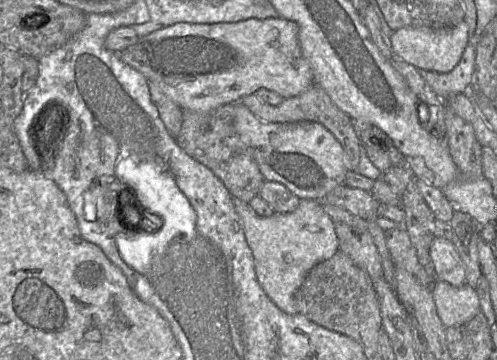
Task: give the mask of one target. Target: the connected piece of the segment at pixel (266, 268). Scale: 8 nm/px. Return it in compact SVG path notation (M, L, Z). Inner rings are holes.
M233 198L234 204L235 204L235 209L239 215L240 221L243 226L243 230L245 233L246 241L251 248L251 251L253 253L254 257L254 262L255 262L255 271L256 271L256 276L257 280L267 295L267 297L284 313L286 314L297 314L298 313L298 308L297 308L297 303L296 303L296 298L295 294L298 288L300 287L301 283L303 282L306 274L308 271L315 266L317 263L327 260L331 258L338 250L338 240L337 236L335 233L335 223L333 220L330 218L330 216L325 212L323 203L322 201L318 200L311 200L311 199L301 199L299 206L292 212L289 213L273 213L269 217L261 217L257 215L254 210L249 206L249 203L246 203L238 198Z

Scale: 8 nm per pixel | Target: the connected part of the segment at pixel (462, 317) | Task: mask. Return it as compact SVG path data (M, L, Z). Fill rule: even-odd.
M436 280L431 292L437 314L445 327L464 324L481 312L476 288L467 284L455 287Z

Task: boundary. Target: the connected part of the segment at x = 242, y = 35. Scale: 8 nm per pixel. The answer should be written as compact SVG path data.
M280 16L213 24L178 22L140 36L135 44L115 53L148 81L157 84L182 110L209 112L223 104L239 102L261 88L277 92L285 99L314 84L313 71L302 54L298 34L298 24Z

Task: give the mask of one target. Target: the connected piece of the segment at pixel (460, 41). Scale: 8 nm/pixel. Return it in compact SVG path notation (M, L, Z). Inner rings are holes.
M464 20L451 27L403 27L390 36L389 45L396 57L419 70L448 73L460 62L469 43L469 26Z

